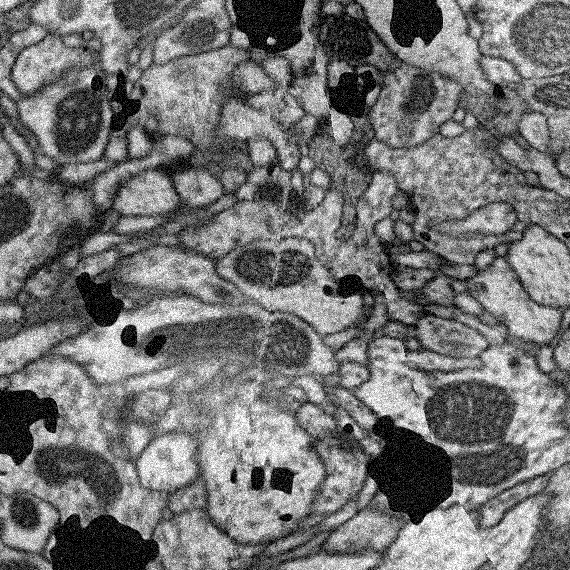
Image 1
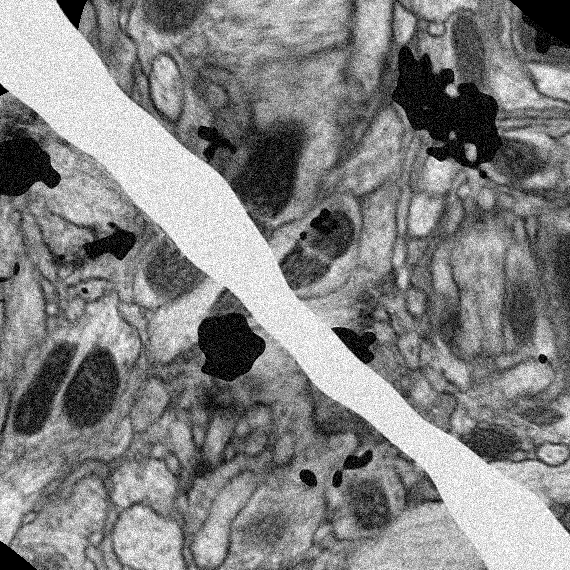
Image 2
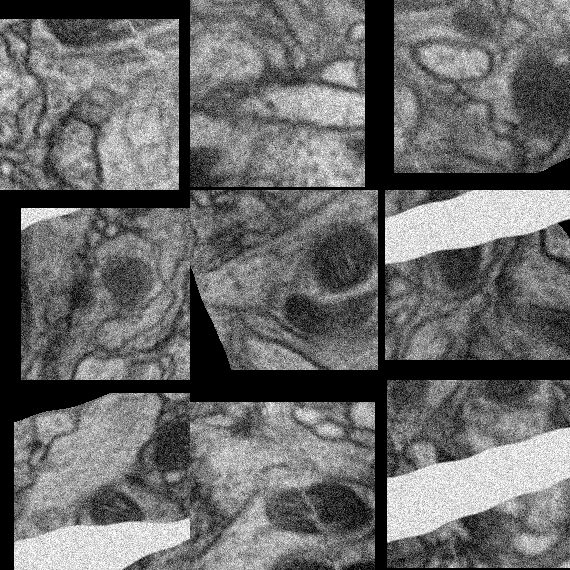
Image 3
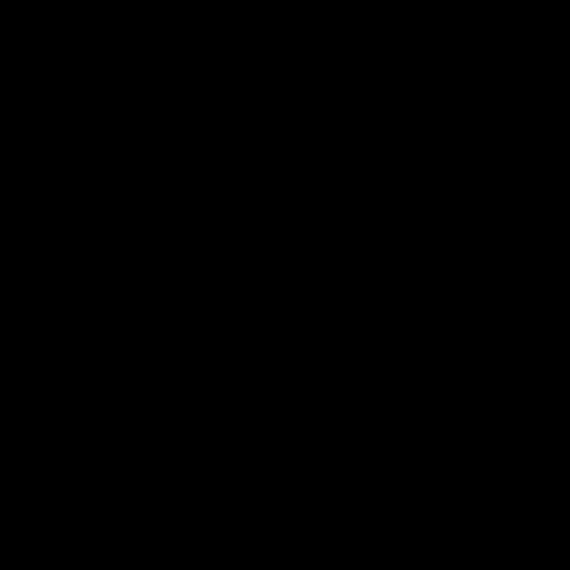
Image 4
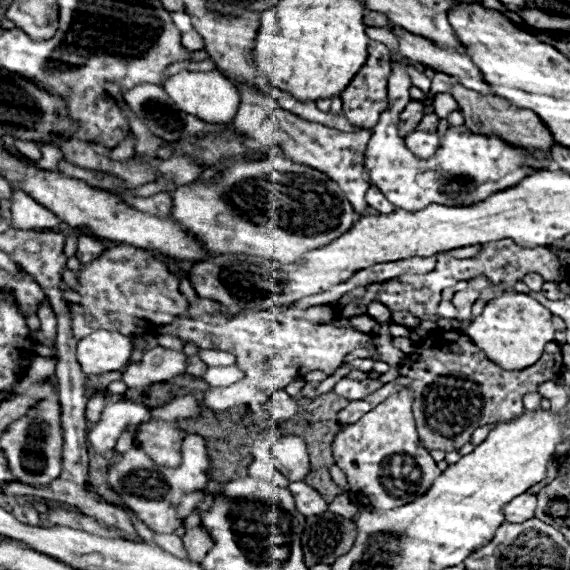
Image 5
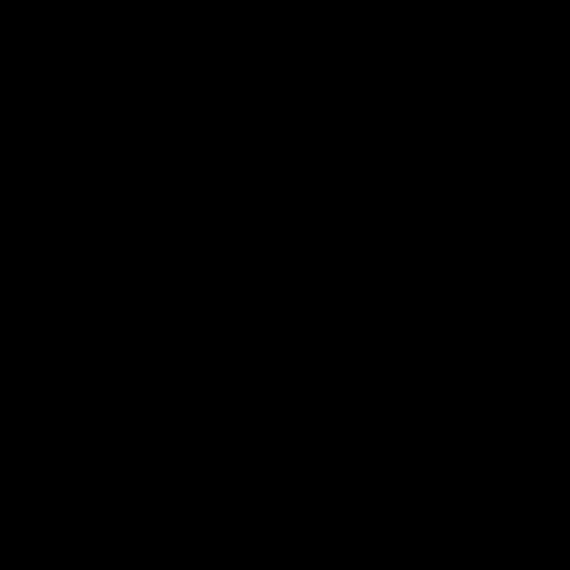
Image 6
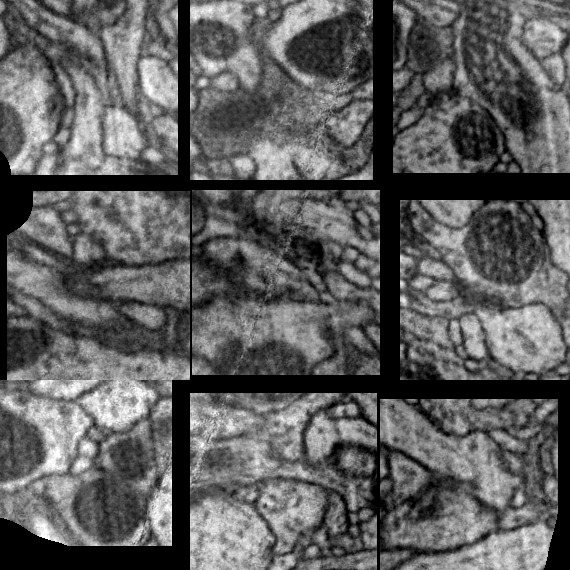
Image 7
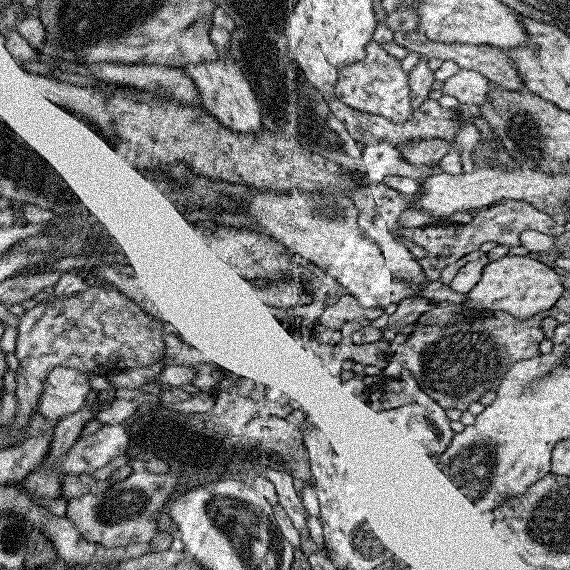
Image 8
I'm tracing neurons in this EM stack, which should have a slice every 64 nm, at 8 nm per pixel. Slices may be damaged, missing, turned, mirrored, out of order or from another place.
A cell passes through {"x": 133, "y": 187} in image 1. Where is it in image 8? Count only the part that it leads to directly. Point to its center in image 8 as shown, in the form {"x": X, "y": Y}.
{"x": 65, "y": 392}

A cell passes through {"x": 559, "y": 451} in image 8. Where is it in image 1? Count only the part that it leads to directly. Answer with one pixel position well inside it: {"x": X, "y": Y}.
{"x": 499, "y": 70}

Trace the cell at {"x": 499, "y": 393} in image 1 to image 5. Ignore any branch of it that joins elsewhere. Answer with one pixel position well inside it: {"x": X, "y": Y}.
{"x": 469, "y": 168}

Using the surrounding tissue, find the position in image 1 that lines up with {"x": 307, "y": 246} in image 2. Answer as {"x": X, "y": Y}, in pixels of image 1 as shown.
{"x": 273, "y": 279}

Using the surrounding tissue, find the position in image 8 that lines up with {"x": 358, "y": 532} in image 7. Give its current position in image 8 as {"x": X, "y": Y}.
{"x": 445, "y": 81}

